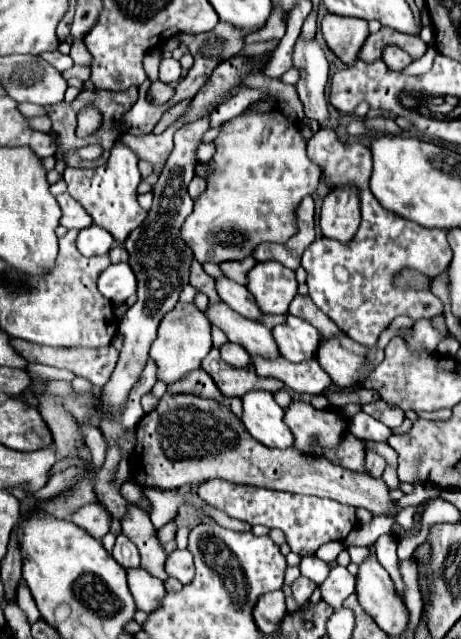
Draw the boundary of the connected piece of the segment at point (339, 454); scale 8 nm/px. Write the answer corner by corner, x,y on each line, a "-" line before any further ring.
347,432
347,436
343,436
343,444
339,444
339,448
327,448
327,452
323,452
323,456
327,460
331,460
333,464
339,464
347,470
365,472
365,468
363,468
363,460
365,460
363,442
359,438
355,438
351,432

